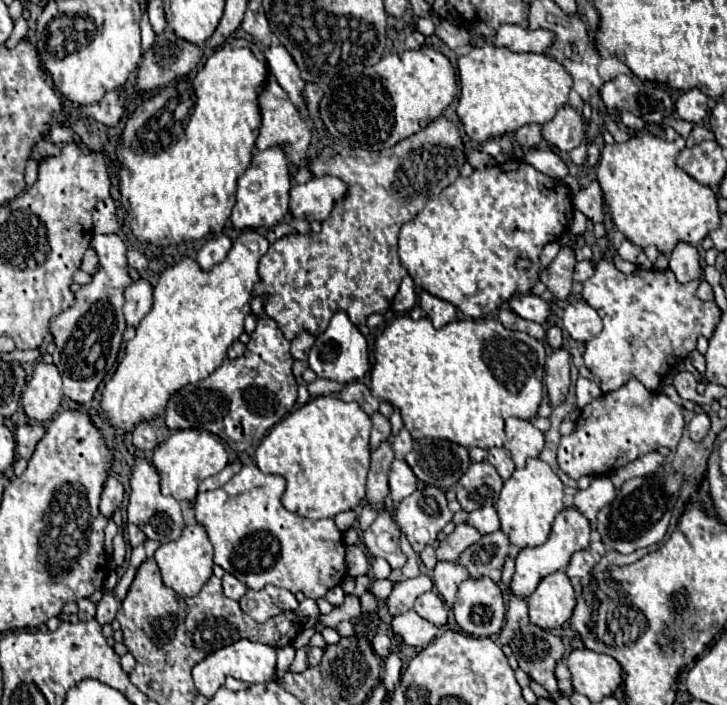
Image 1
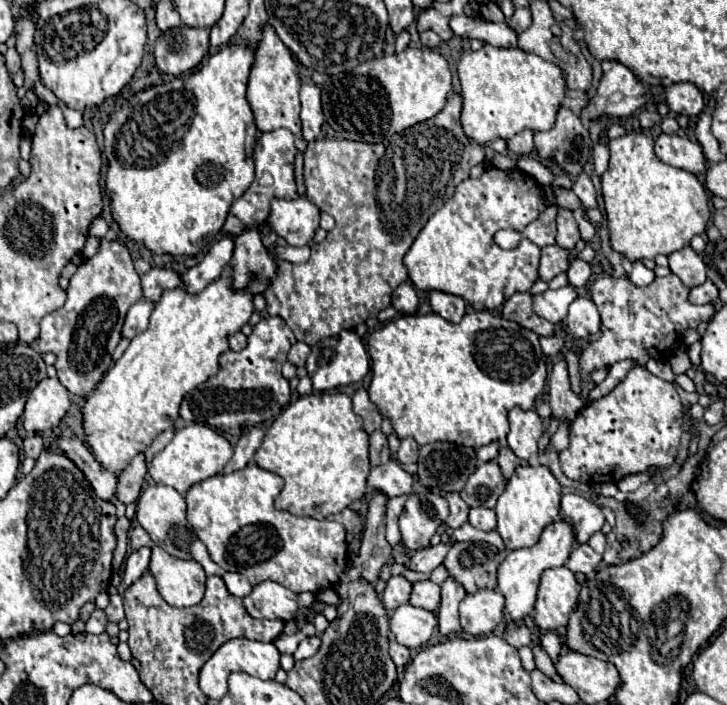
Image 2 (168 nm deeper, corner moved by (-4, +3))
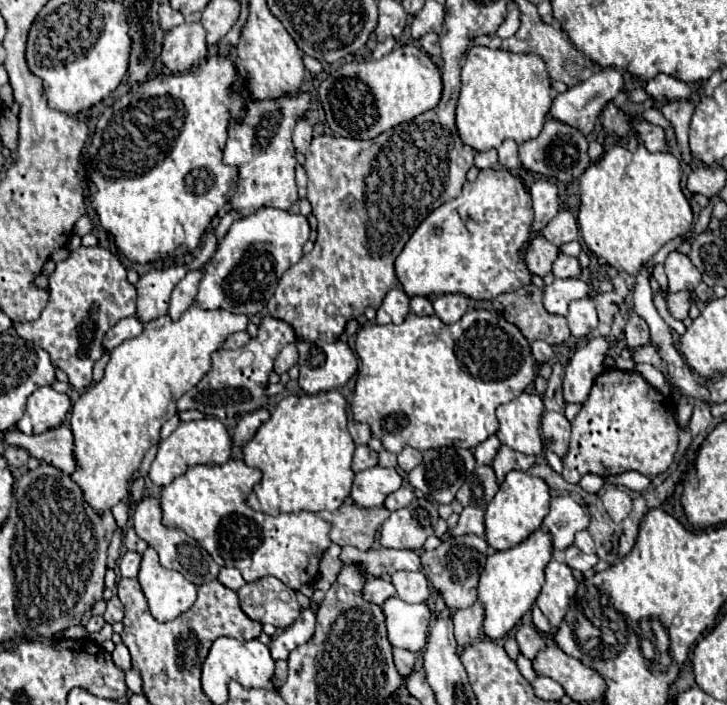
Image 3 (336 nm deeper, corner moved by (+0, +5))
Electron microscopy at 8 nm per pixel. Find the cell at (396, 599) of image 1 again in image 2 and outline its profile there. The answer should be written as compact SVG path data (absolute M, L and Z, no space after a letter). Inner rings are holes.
M393 575L387 581L385 593L383 593L383 605L385 605L385 609L393 611L393 609L397 609L397 605L409 603L411 589L413 589L413 585L403 575Z

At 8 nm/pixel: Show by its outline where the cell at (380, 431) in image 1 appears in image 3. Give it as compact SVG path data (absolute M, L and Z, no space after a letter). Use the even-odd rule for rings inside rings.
M359 445L355 449L355 455L353 455L353 471L359 473L363 469L375 467L377 461L379 461L379 455L375 451L371 451L367 445Z

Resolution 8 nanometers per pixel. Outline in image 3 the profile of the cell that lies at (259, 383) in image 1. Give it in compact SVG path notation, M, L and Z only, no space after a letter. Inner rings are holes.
M265 317L259 325L259 335L251 339L245 347L237 351L227 351L227 349L217 349L211 355L211 369L209 373L193 387L185 397L179 399L177 407L179 411L187 409L199 409L209 417L217 417L221 421L233 419L241 413L251 413L267 403L265 387L267 387L267 377L273 371L273 361L279 355L281 347L287 343L295 341L295 331L291 325L287 325L281 319L275 317Z

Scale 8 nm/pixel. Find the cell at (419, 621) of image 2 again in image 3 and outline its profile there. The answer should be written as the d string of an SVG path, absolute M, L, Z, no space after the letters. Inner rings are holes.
M389 597L381 609L385 613L387 637L393 647L407 649L411 653L425 647L431 623L431 611L425 603L411 605L397 597Z

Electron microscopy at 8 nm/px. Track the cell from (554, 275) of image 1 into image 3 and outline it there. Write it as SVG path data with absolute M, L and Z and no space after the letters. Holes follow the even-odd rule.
M537 235L529 241L529 247L525 251L525 265L531 273L543 277L551 271L551 263L557 259L559 251L553 243L549 243L545 237Z

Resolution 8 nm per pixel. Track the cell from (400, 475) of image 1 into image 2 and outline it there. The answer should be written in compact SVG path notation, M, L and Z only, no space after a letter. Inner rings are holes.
M311 393L307 397L299 397L293 401L269 427L263 437L261 447L255 453L255 463L261 469L277 473L283 477L285 487L275 499L275 507L289 511L293 515L309 515L315 519L335 515L343 511L349 503L363 499L367 493L367 483L371 489L383 491L387 497L409 495L413 493L413 475L403 471L395 461L387 461L385 465L373 467L369 463L369 435L363 429L363 419L355 415L351 397L345 393Z

